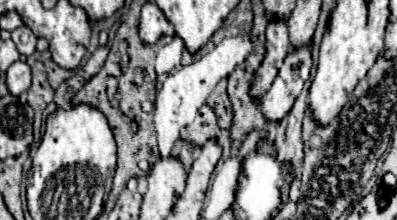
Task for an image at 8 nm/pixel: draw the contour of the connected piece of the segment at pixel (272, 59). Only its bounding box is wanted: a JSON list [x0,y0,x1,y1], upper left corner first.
[250,20,290,102]

